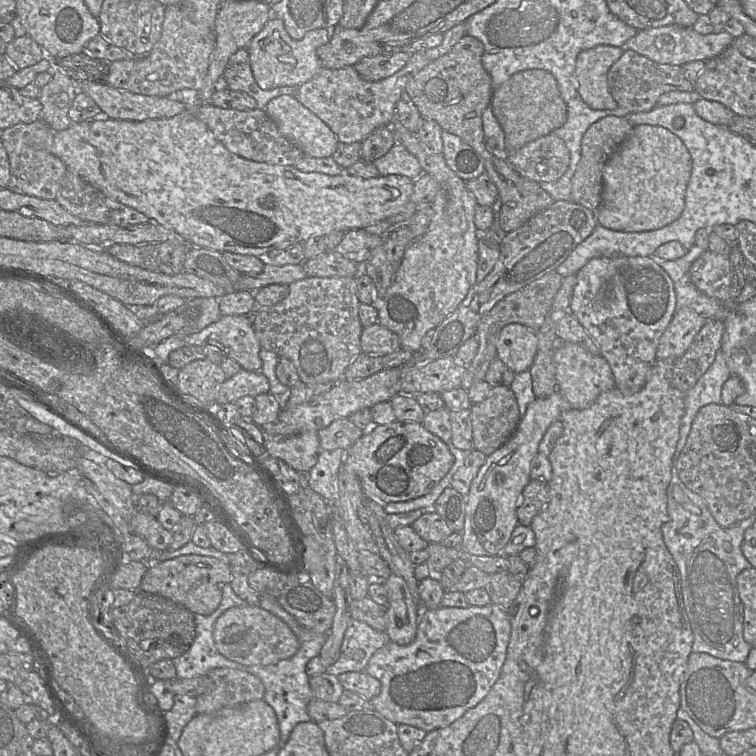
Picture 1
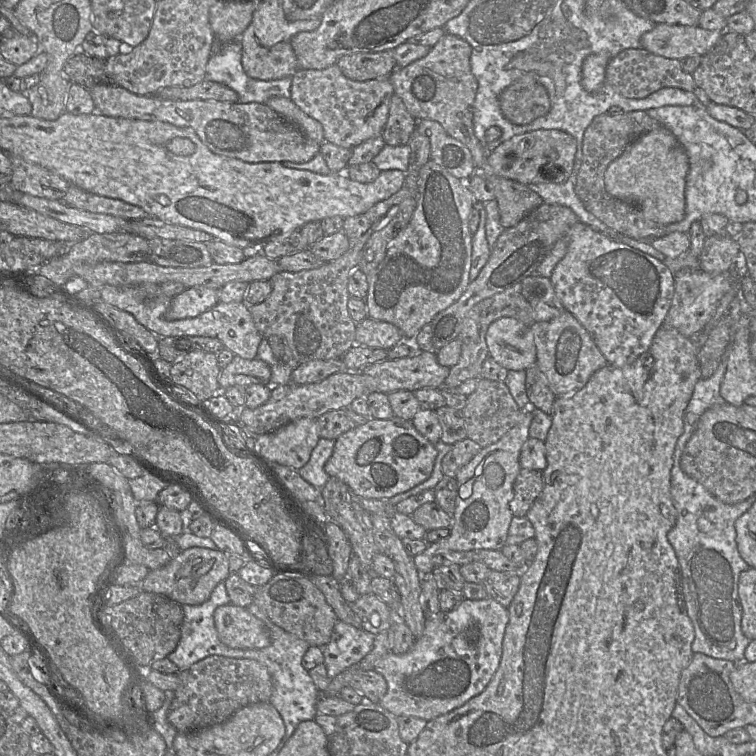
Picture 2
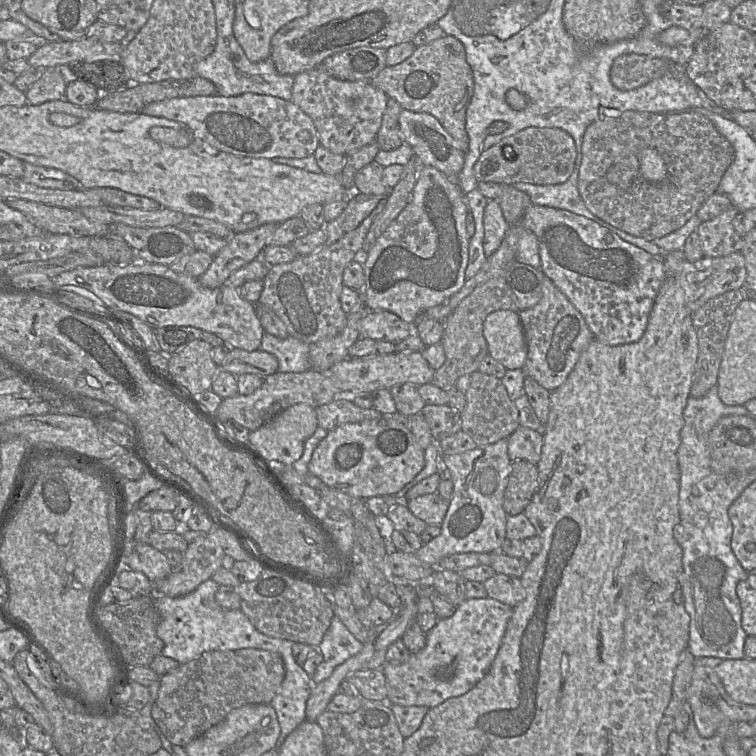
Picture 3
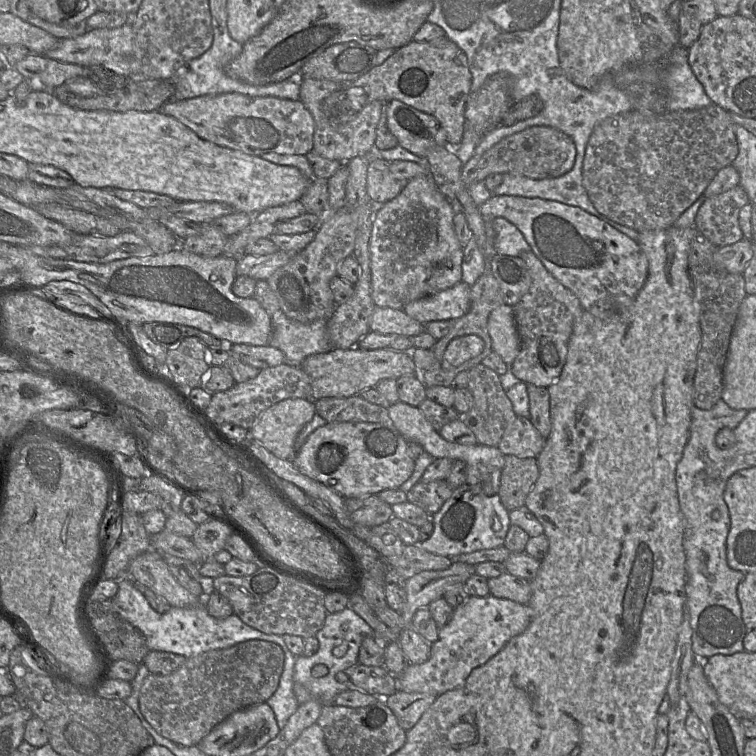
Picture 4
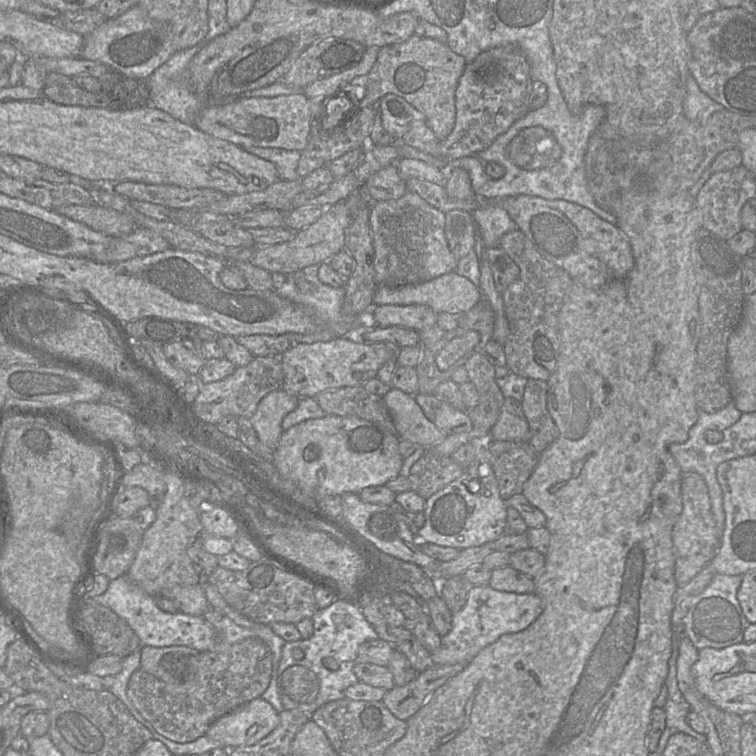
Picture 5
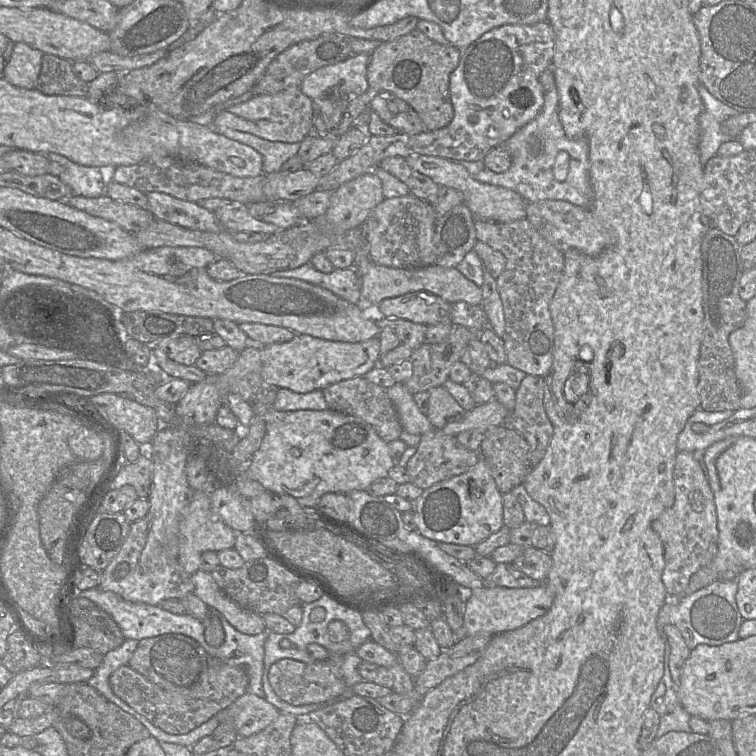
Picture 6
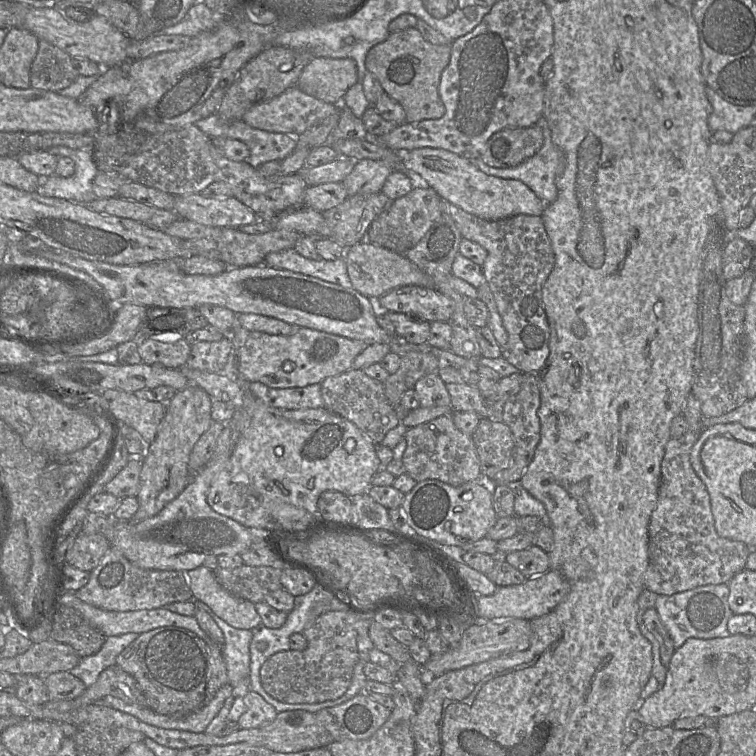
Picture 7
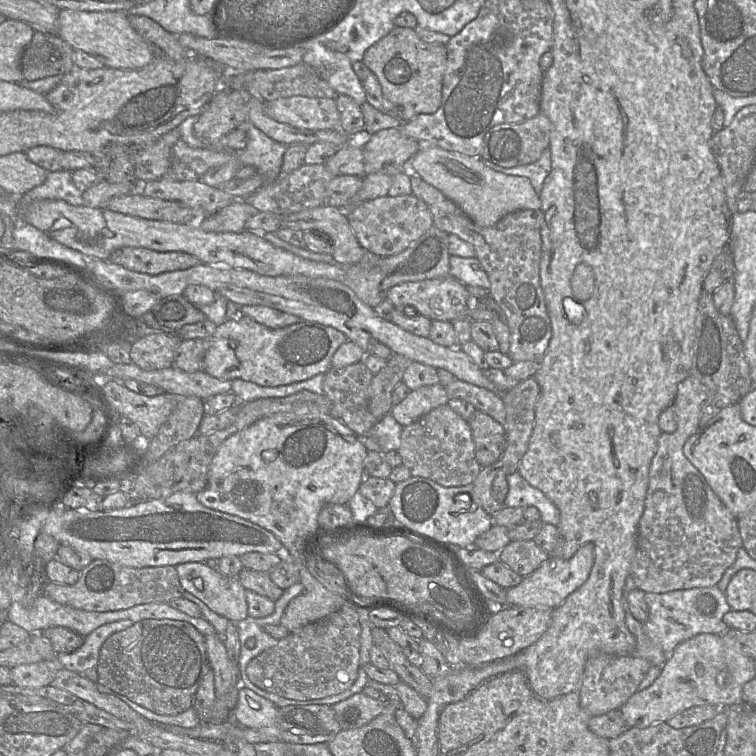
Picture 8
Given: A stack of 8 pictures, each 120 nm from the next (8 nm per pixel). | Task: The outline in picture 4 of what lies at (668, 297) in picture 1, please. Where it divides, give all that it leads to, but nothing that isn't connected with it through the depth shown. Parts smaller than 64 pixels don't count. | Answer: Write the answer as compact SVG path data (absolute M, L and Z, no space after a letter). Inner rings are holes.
M492 195L479 211L484 220L503 217L513 223L545 268L595 317L629 308L647 280L649 262L638 243L579 207L541 198Z

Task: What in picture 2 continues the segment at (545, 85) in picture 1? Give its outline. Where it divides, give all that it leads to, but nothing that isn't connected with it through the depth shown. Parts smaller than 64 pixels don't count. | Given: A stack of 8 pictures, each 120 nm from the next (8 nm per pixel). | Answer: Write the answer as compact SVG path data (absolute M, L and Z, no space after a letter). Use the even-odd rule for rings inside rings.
M522 76L511 83L501 92L499 104L505 118L516 125L529 124L551 107L546 88L534 76Z

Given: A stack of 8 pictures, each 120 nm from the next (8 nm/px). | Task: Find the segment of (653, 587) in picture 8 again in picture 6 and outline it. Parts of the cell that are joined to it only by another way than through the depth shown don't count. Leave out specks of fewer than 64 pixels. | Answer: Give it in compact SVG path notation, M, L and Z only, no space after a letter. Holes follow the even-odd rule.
M678 451L673 472L675 501L652 522L664 549L665 566L662 582L668 598L683 595L690 578L707 566L718 551L717 514L713 492L708 484L705 469L691 453Z

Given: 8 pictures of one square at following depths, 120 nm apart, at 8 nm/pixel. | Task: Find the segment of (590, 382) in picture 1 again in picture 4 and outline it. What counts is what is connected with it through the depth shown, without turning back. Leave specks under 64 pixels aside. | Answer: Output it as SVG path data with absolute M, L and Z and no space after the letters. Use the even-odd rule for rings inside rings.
M532 250L522 253L520 257L529 270L531 286L513 306L520 350L510 369L520 381L547 388L562 372L575 319L579 318L584 310L578 298L552 276Z

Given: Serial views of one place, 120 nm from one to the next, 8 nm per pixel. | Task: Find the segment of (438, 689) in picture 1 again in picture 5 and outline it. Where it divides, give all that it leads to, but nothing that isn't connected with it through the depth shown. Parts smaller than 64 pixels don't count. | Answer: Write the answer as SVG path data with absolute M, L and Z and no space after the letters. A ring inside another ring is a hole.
M490 585L469 586L464 607L452 616L452 627L441 637L440 647L431 653L434 665L470 663L486 646L502 635L520 632L529 627L542 613L541 598L534 593L517 594L495 590Z

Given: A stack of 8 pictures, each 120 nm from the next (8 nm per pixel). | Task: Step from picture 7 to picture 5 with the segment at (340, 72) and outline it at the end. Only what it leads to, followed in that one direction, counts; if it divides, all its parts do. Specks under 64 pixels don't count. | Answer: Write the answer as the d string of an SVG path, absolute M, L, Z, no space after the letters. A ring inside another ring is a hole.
M379 46L366 47L361 61L354 67L341 73L318 79L303 88L303 93L312 98L318 95L331 95L335 92L338 96L352 100L352 107L359 104L364 97L368 85L368 74L372 69L380 50Z

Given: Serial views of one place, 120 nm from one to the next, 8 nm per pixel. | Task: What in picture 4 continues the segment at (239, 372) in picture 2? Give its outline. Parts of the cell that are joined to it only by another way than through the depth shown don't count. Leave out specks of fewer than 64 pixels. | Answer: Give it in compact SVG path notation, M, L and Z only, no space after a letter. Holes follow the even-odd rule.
M234 344L230 346L230 354L258 370L275 367L285 362L283 352L270 345Z

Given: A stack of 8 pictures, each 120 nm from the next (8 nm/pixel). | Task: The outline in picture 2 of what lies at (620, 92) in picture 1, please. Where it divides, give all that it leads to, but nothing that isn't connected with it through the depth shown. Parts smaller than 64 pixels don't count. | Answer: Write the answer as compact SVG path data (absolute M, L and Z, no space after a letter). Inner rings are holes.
M643 48L626 49L611 58L606 69L606 82L625 98L643 99L662 88L672 87L694 93L699 106L706 108L711 102L705 91L696 85L692 74L682 69L680 60L658 56Z

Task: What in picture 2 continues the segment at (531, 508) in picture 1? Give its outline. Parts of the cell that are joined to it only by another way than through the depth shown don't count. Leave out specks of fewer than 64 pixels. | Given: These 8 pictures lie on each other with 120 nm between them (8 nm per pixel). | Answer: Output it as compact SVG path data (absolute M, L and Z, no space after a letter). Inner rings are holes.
M521 468L514 485L514 496L509 508L515 517L526 517L527 512L543 490L542 472Z

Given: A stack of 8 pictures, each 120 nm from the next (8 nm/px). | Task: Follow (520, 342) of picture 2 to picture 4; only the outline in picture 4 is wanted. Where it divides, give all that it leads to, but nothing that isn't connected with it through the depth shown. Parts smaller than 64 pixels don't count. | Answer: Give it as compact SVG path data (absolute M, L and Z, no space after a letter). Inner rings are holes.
M502 304L492 310L488 318L488 332L492 351L510 367L520 350L520 338L512 306Z

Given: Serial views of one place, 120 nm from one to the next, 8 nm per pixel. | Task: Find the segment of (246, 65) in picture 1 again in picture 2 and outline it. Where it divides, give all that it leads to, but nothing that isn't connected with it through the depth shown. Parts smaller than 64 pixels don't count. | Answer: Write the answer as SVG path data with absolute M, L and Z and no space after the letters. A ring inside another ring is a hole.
M214 37L214 52L209 57L206 65L206 79L226 85L234 90L239 96L239 103L263 103L271 97L284 97L291 99L292 77L285 77L279 80L257 80L249 77L242 66L241 44L235 40L226 44L216 44Z

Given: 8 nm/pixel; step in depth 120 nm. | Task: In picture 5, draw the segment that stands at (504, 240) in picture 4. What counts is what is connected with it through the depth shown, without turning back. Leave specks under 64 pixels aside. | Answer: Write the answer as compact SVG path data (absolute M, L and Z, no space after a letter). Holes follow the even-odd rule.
M482 200L473 212L477 232L486 248L497 248L502 236L519 229L499 200Z

